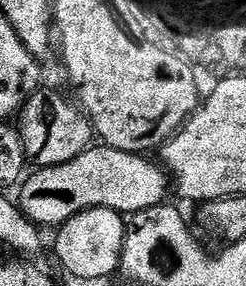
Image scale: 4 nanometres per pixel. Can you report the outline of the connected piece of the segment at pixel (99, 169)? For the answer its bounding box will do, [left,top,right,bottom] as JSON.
[20,146,172,226]

